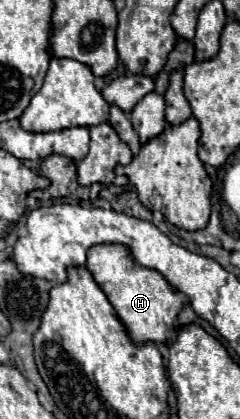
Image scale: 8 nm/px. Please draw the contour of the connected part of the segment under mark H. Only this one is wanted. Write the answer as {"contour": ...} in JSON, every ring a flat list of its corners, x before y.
{"contour":[[96,245,88,249,88,255,90,255,90,267,86,261,86,269,90,269,94,281,106,293,108,301,116,309,132,341,140,345,148,341,168,343,176,317,180,309,186,305,186,295,172,289,172,285,158,271,136,265,130,259,128,249,122,245]]}

